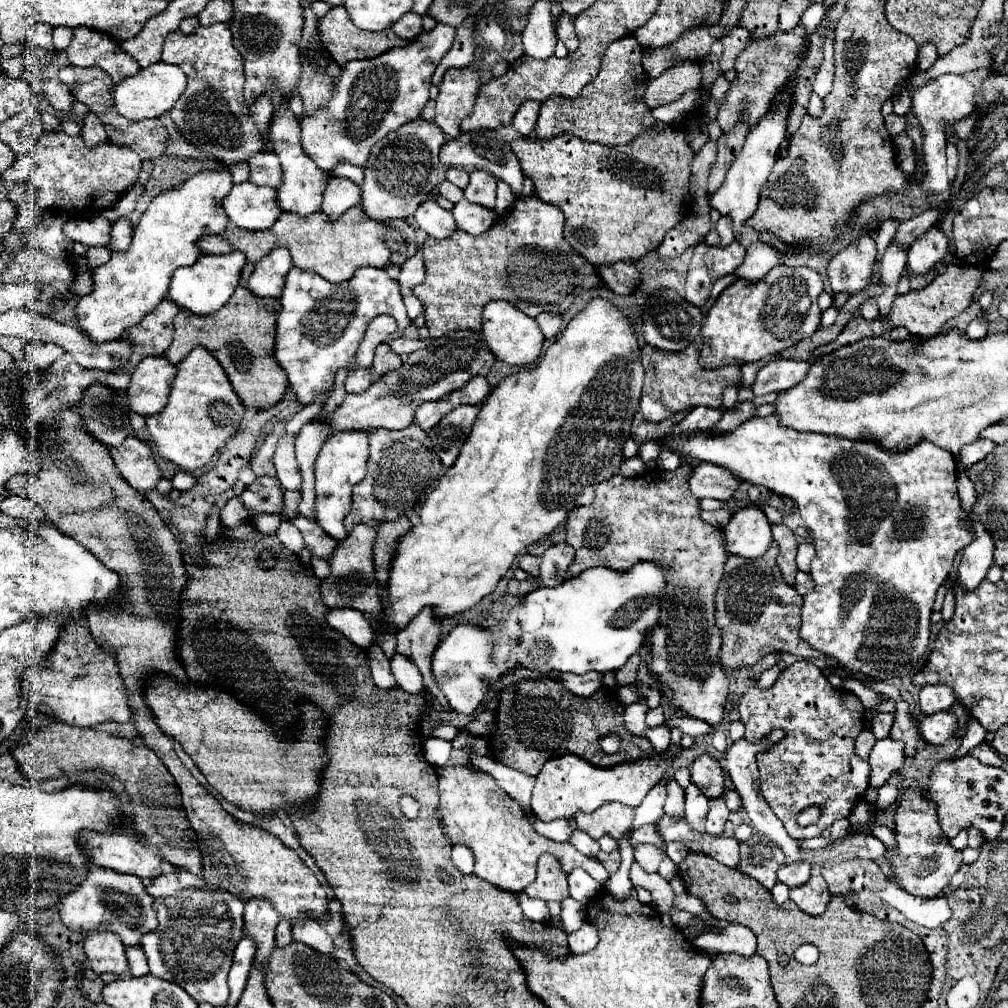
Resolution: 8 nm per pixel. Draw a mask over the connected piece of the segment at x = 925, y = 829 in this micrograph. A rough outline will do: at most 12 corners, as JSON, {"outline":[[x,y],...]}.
{"outline":[[912,785],[894,819],[892,875],[912,895],[940,895],[962,855],[936,807]]}

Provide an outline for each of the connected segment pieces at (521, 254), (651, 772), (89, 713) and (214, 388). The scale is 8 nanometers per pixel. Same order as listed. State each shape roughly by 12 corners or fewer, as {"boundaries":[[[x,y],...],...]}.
{"boundaries":[[[536,195],[494,227],[422,245],[436,339],[484,303],[530,317],[600,283]],[[674,757],[592,767],[544,763],[532,791],[542,821],[618,801],[636,809]],[[82,619],[24,673],[34,711],[68,725],[130,721],[116,659]],[[208,349],[176,365],[146,417],[162,459],[198,473],[244,407]]]}

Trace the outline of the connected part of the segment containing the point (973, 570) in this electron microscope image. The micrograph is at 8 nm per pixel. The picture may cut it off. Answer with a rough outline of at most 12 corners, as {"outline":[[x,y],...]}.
{"outline":[[974,519],[976,539],[964,549],[952,579],[976,589],[994,563],[992,537]]}

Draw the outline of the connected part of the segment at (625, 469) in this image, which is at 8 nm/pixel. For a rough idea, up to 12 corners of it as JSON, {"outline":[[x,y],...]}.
{"outline":[[640,457],[626,459],[620,467],[624,477],[636,477],[646,471]]}

